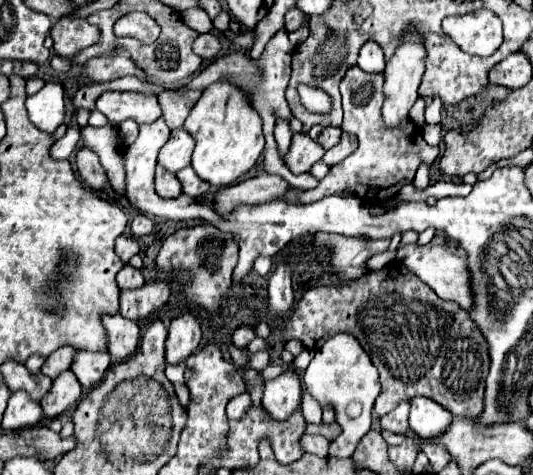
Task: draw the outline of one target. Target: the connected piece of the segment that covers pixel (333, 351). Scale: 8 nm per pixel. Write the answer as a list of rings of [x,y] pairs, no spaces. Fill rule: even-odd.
[[[336,334],[316,350],[310,366],[304,372],[304,388],[320,402],[320,406],[330,404],[336,412],[336,422],[342,426],[342,434],[330,442],[328,456],[350,458],[356,444],[370,430],[370,414],[374,400],[380,394],[378,370],[370,362],[368,354],[362,352],[358,340],[350,334]]]

